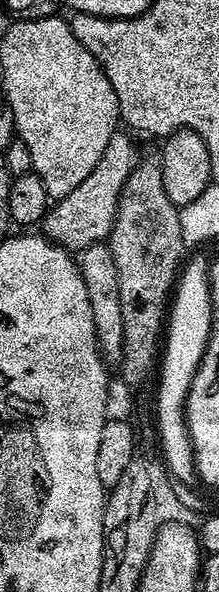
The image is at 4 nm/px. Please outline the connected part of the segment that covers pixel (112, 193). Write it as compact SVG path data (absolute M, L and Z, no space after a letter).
M117 132L110 136L110 144L106 144L106 152L102 152L102 160L94 164L94 172L70 192L70 196L59 199L45 213L42 219L42 233L49 242L69 252L85 250L87 246L103 243L114 228L114 220L120 203L120 193L130 176L136 170L136 163L141 161L142 154L136 151L136 142L128 132Z

